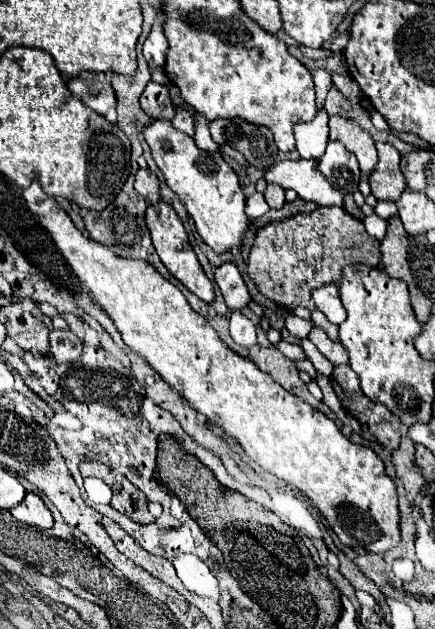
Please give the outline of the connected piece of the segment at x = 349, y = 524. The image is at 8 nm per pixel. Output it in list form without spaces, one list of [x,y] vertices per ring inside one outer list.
[[[32,181],[32,185],[26,187],[22,195],[26,199],[28,209],[40,219],[40,225],[50,233],[80,283],[96,297],[96,301],[114,321],[116,329],[122,333],[126,347],[138,353],[172,389],[176,389],[184,397],[184,401],[192,409],[202,413],[208,423],[220,427],[228,437],[236,439],[244,453],[252,461],[262,465],[262,469],[270,471],[280,481],[304,493],[312,501],[312,505],[320,509],[330,529],[340,537],[344,545],[362,547],[372,553],[384,553],[400,541],[396,487],[386,475],[382,459],[370,447],[356,445],[346,439],[334,425],[334,421],[328,419],[322,411],[310,407],[300,397],[280,387],[250,359],[236,355],[228,345],[224,345],[212,325],[190,307],[180,289],[166,281],[150,263],[144,263],[140,259],[120,259],[102,243],[96,243],[90,237],[82,235],[74,227],[68,213],[50,195],[44,193],[40,183]]]

